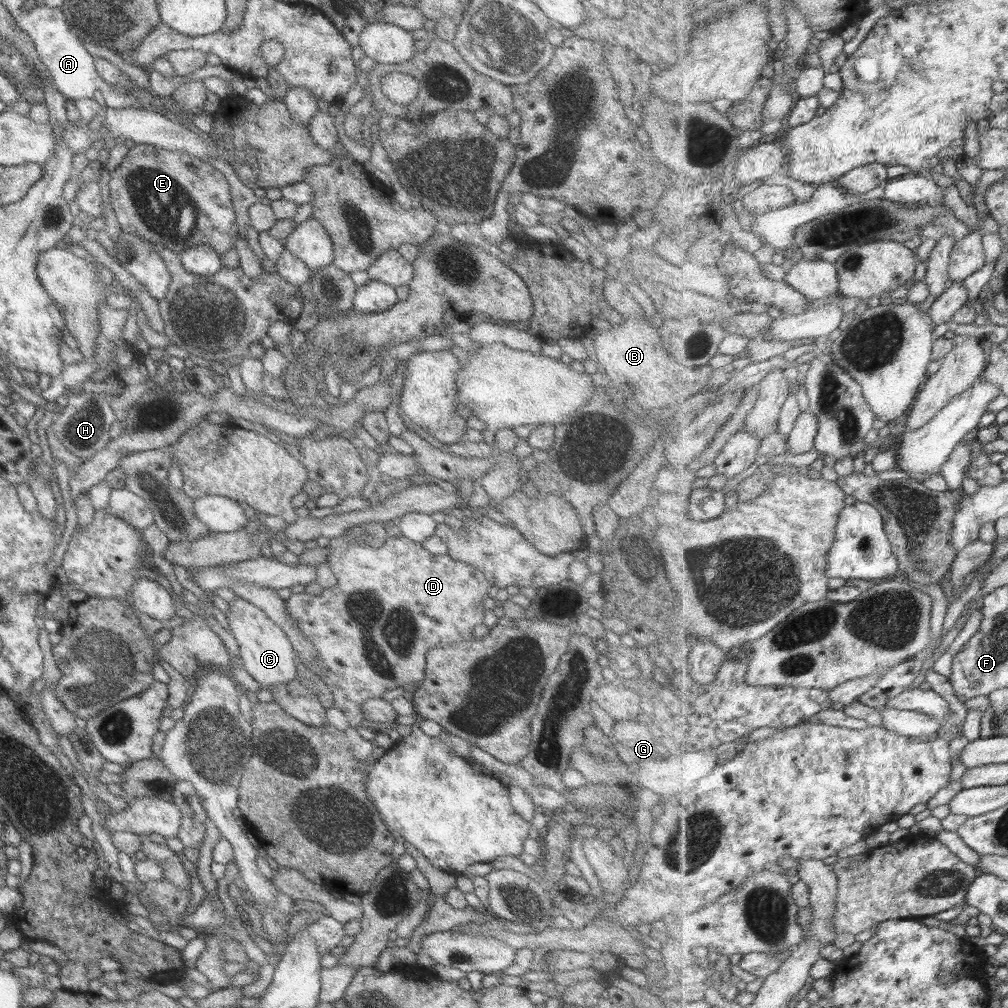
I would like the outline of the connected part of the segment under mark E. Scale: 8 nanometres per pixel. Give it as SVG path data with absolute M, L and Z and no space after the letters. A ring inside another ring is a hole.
M145 144L128 148L121 162L111 171L108 181L108 202L122 232L132 232L139 238L161 245L174 253L194 246L209 246L217 254L227 252L237 238L235 213L230 201L226 178L209 162L188 155L186 152L163 150Z

